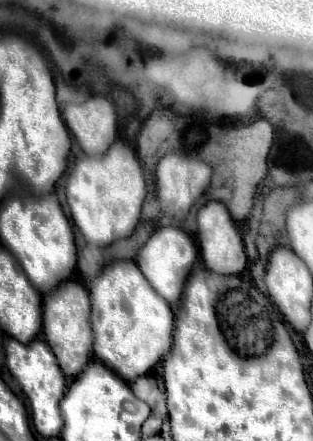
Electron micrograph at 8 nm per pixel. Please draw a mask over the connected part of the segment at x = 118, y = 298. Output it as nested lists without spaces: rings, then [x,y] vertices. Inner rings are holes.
[[[117,261],[107,265],[91,283],[91,325],[93,325],[93,353],[105,367],[115,371],[125,383],[133,383],[137,377],[149,375],[151,369],[161,361],[161,357],[171,349],[173,343],[173,311],[163,297],[153,293],[153,287],[141,277],[135,261]]]

